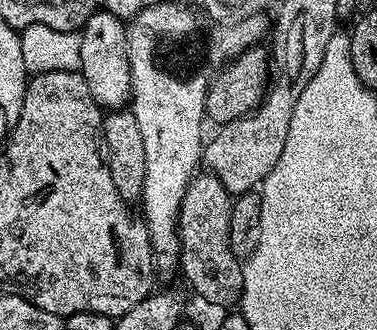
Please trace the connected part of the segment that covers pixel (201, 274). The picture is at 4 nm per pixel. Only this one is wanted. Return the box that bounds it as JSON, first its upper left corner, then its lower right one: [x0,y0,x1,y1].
[179,170,243,304]

